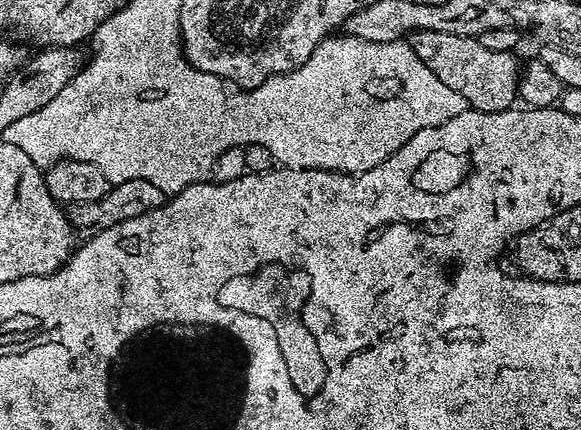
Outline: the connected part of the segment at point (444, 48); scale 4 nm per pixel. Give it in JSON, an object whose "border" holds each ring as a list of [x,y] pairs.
{"border":[[[418,30],[411,35],[410,45],[414,48],[414,56],[442,80],[442,84],[454,88],[458,96],[462,96],[473,110],[482,112],[502,112],[513,109],[517,101],[522,62],[515,57],[513,51],[493,52],[478,44],[476,38],[466,36],[450,36],[450,32],[426,32]]]}

